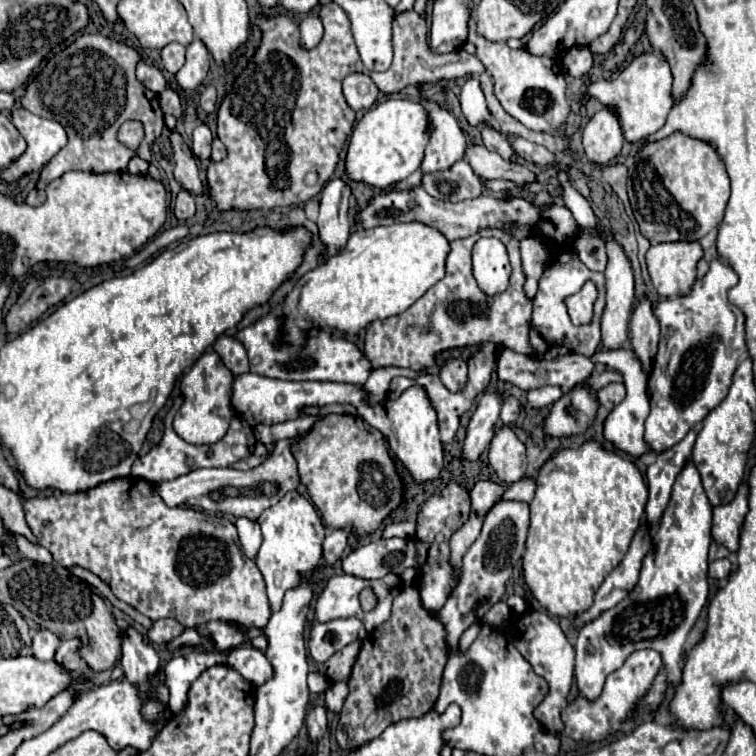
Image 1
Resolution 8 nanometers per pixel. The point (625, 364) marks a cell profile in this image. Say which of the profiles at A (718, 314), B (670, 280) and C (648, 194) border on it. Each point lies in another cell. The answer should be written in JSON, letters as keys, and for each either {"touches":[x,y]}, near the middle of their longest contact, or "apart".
{"A":{"touches":[648,414]},"B":"apart","C":"apart"}

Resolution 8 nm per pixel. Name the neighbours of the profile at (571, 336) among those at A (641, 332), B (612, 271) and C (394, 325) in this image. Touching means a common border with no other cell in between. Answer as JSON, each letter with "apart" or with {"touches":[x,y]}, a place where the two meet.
{"A":"apart","B":{"touches":[603,308]},"C":{"touches":[529,327]}}

